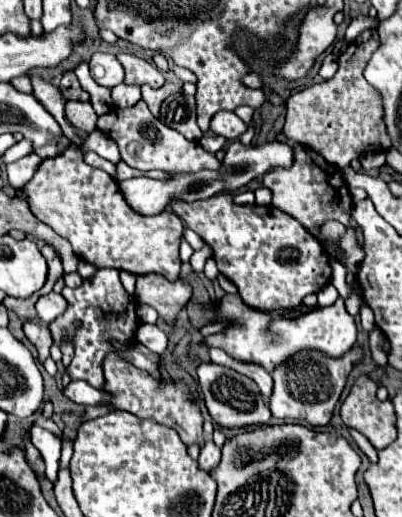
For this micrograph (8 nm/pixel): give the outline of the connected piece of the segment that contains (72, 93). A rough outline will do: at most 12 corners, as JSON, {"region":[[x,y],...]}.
{"region":[[65,72],[59,88],[65,100],[89,100],[75,72]]}

